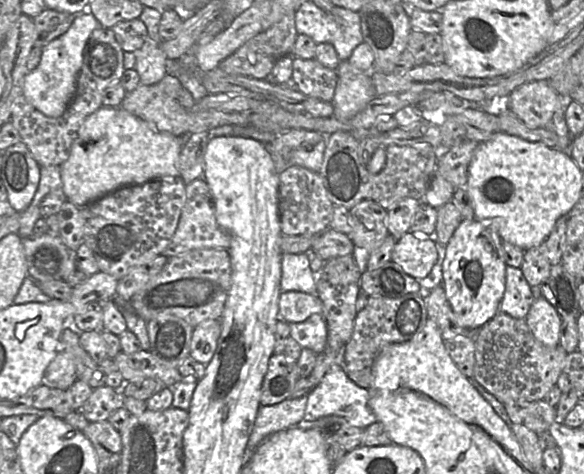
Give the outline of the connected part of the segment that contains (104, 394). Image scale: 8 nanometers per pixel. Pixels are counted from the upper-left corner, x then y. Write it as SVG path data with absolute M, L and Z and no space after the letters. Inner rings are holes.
M105 385L93 389L81 411L89 422L107 421L109 416L122 405L122 393Z

